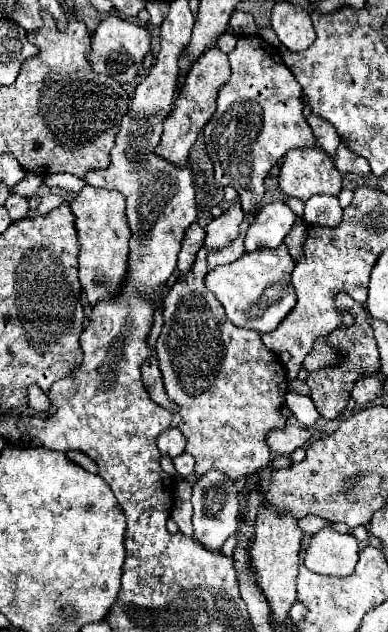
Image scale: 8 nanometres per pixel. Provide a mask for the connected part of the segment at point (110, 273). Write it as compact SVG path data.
M84 185L78 193L74 191L64 191L58 187L50 189L54 195L60 195L68 201L76 221L76 233L80 241L80 255L78 255L78 275L82 289L86 293L86 301L90 307L94 307L98 301L110 301L114 299L122 283L126 279L126 267L128 267L128 241L132 237L128 223L126 223L126 213L124 213L124 195L118 191L108 191L108 189L94 189L90 185Z

